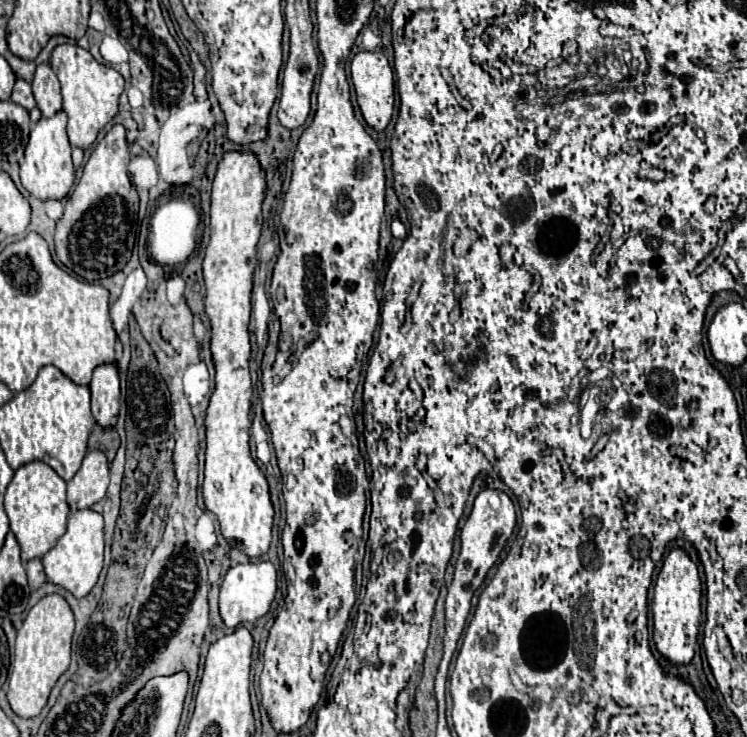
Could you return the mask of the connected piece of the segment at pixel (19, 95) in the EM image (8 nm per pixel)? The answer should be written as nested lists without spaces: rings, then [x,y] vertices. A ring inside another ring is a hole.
[[[16,80],[16,86],[14,86],[14,92],[12,92],[12,102],[20,104],[22,108],[26,108],[28,112],[36,108],[36,102],[34,102],[34,96],[32,96],[32,86],[24,80]]]

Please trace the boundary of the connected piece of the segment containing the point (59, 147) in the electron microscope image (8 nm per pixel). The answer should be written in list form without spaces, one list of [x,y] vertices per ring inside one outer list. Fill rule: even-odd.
[[[58,112],[52,118],[40,118],[30,132],[26,158],[20,166],[22,186],[38,200],[64,200],[74,184],[74,166],[70,160],[70,142],[66,136],[66,114]]]

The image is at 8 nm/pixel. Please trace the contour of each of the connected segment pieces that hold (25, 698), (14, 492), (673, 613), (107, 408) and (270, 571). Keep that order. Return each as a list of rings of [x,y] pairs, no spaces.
[[[44,596],[26,616],[16,638],[16,660],[8,686],[8,702],[20,718],[34,718],[42,712],[58,678],[70,666],[70,644],[74,616],[62,596]]]
[[[36,460],[16,470],[12,482],[8,484],[4,506],[10,518],[10,530],[14,532],[22,550],[22,564],[48,554],[58,538],[66,532],[66,522],[70,516],[66,504],[66,482],[44,462]]]
[[[672,548],[664,556],[662,570],[656,578],[652,612],[654,612],[656,648],[660,650],[660,654],[664,658],[668,658],[674,664],[688,664],[694,656],[696,634],[698,634],[700,616],[702,616],[700,602],[702,602],[702,582],[700,582],[698,566],[692,562],[692,558],[686,550]]]
[[[104,364],[94,370],[92,384],[92,416],[104,430],[112,426],[112,420],[120,414],[120,382],[114,366]]]
[[[248,562],[228,570],[220,586],[220,616],[228,628],[236,628],[244,622],[254,622],[268,614],[278,590],[278,574],[272,562]]]

